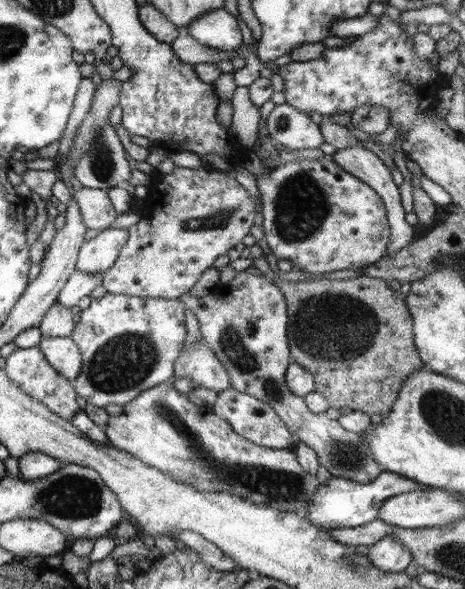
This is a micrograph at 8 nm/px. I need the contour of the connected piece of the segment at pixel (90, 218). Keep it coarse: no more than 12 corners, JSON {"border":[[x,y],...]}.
{"border":[[106,191],[73,193],[87,229],[107,230],[119,217]]}

